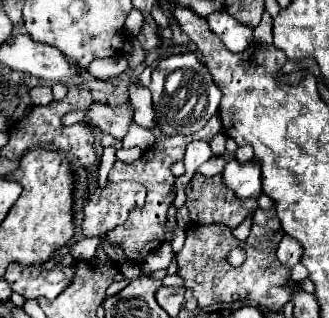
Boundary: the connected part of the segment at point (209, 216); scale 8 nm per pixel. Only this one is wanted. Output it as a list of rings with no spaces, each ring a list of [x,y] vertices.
[[[195,173],[191,183],[185,187],[185,207],[189,209],[191,223],[207,225],[207,223],[223,223],[235,229],[249,213],[253,213],[259,205],[255,197],[249,197],[247,203],[235,197],[231,189],[221,183],[221,175],[205,177]]]

